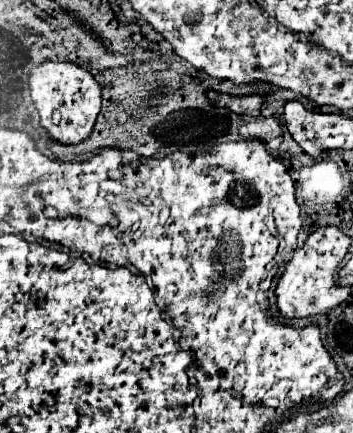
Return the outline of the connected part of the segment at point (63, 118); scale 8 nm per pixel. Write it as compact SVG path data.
M44 62L30 74L32 100L40 114L40 124L52 142L80 144L92 134L96 116L100 112L100 84L84 68L70 62Z

